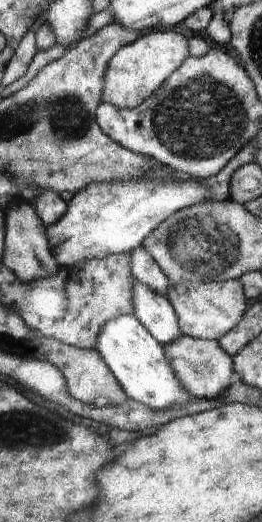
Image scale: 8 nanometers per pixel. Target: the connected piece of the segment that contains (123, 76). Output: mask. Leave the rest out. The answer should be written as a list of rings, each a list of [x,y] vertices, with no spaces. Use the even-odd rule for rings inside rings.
[[[174,28],[151,30],[141,34],[132,44],[118,50],[110,60],[104,74],[105,88],[101,102],[108,102],[120,110],[140,106],[169,80],[189,55],[189,40],[174,31]]]

